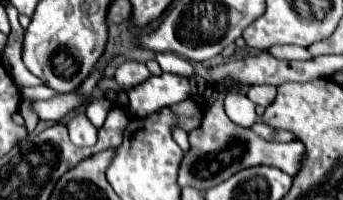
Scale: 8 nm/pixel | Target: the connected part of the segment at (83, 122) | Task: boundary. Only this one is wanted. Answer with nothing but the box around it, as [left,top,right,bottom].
[67,111,97,147]

